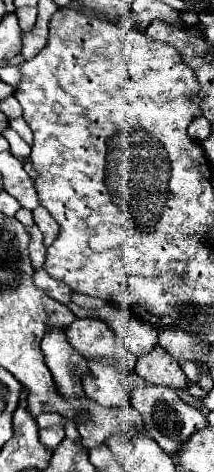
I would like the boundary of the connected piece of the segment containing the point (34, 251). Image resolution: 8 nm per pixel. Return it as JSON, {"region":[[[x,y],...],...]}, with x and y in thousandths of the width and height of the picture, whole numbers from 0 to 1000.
{"region":[[[145,477],[145,481],[117,481],[117,489],[136,489],[136,549],[154,557],[164,570],[201,566],[201,553],[210,553],[210,519],[201,519],[201,498],[192,489],[173,485],[173,477]]]}

